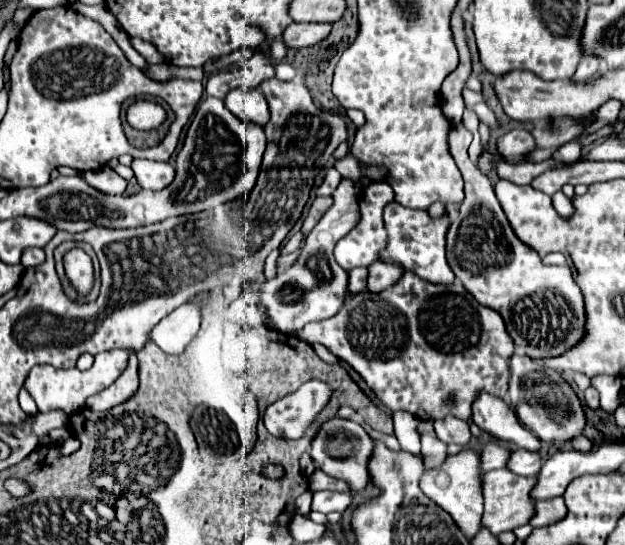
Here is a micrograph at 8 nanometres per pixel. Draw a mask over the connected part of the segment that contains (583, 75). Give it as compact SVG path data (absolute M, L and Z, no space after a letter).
M583 57L581 61L579 61L579 65L577 65L577 71L575 71L575 75L573 75L573 81L585 81L585 79L589 79L595 71L599 69L599 61L597 61L597 57Z

